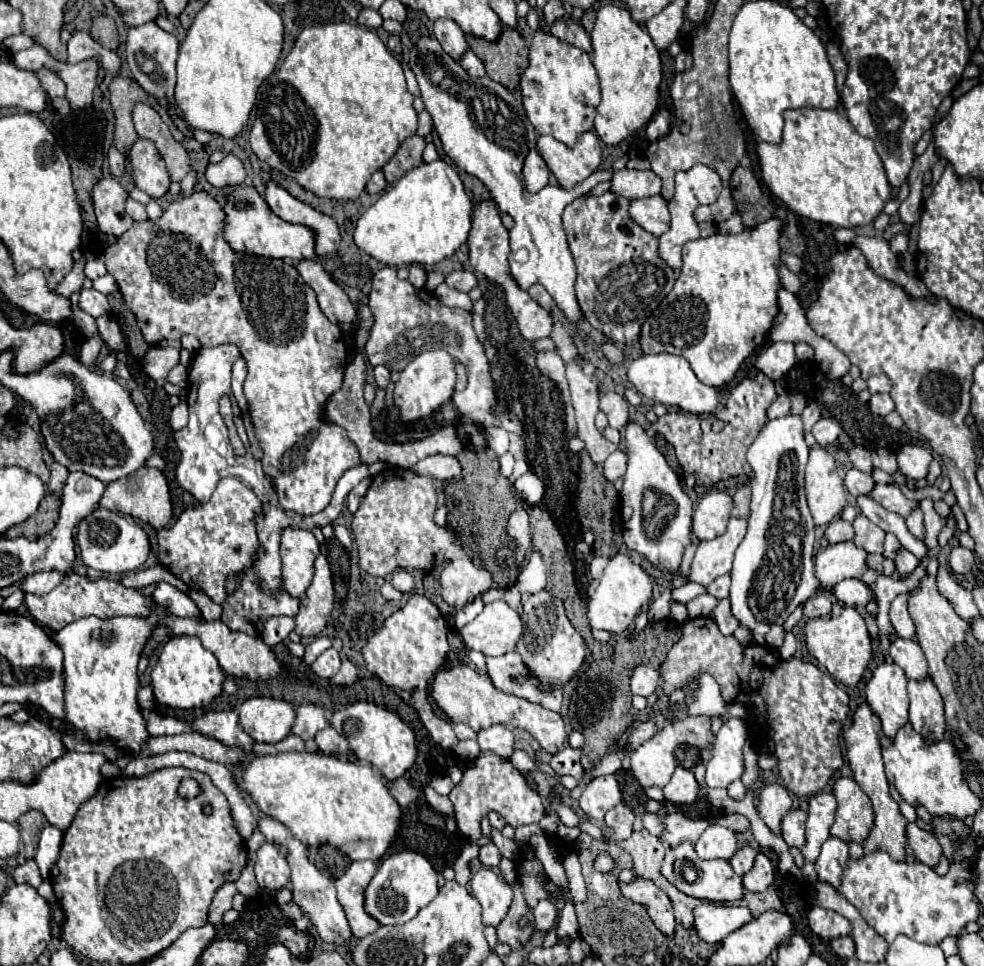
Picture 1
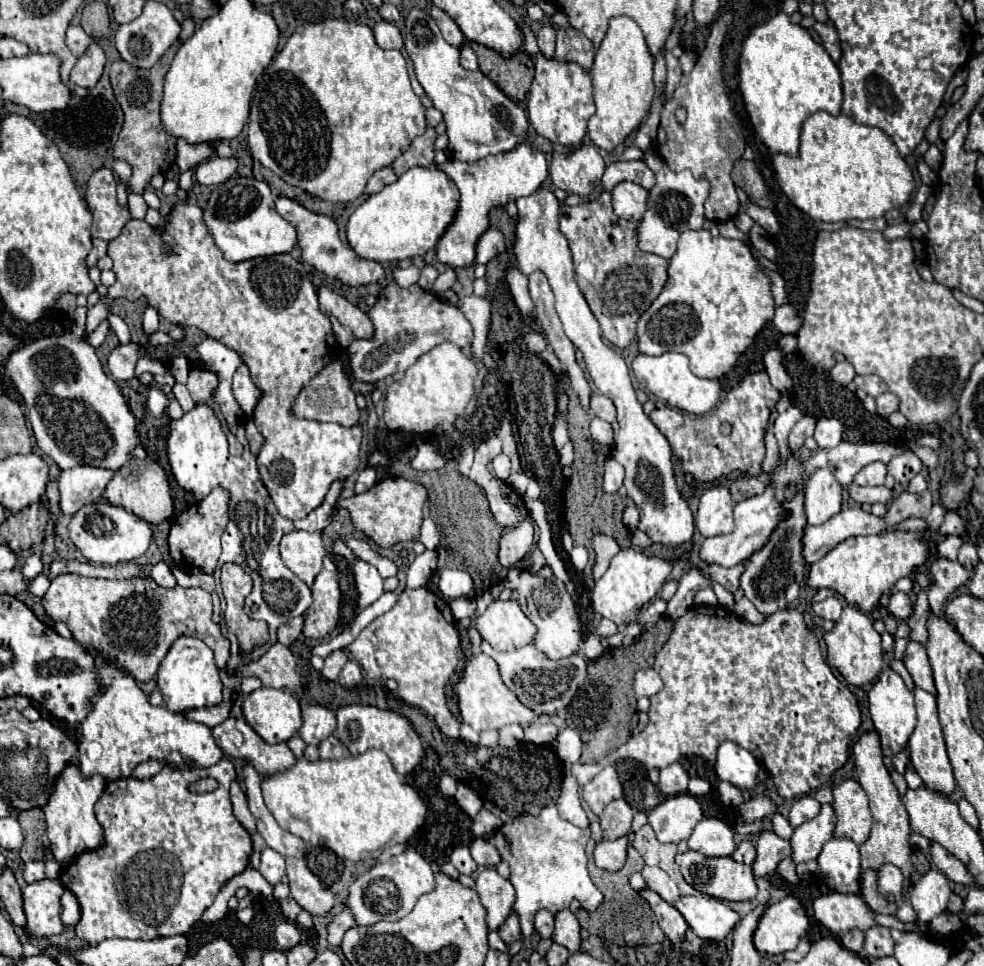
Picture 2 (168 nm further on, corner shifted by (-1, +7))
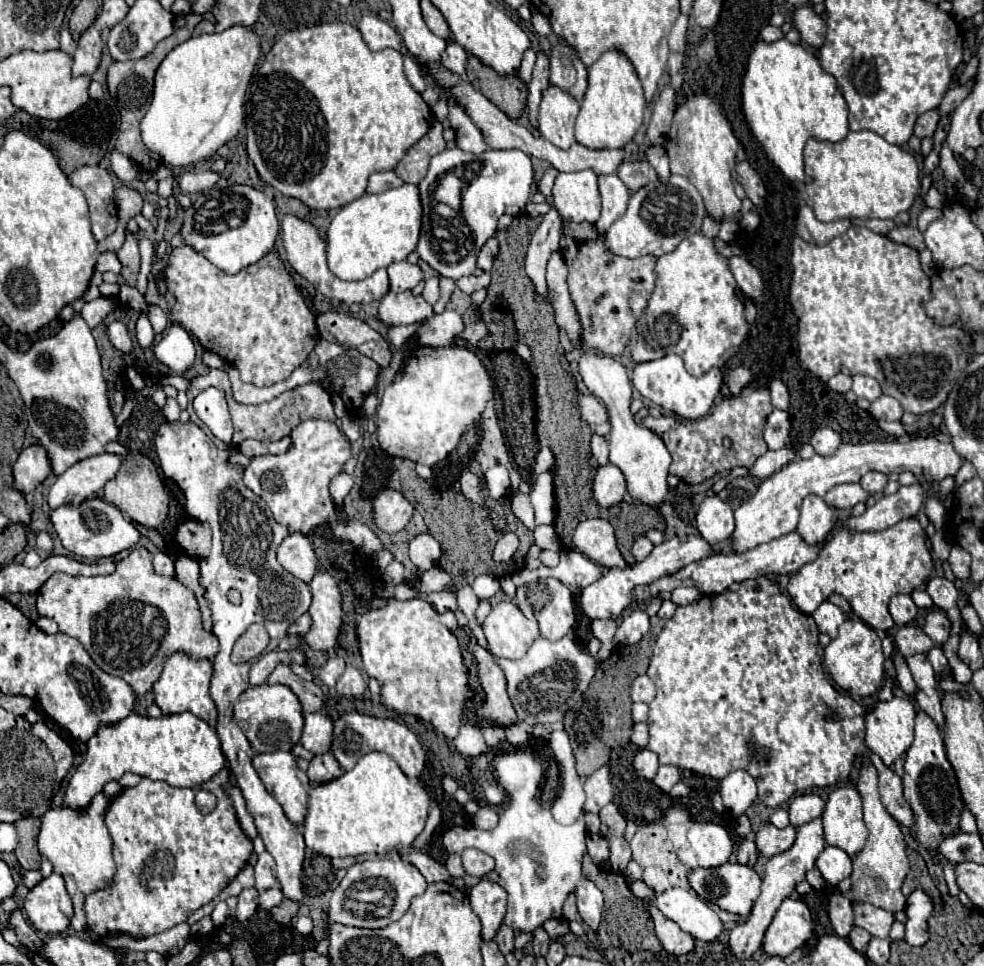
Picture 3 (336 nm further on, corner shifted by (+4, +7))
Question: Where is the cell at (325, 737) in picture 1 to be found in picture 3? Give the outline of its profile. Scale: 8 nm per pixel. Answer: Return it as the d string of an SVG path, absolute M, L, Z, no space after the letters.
M326 753L326 755L316 755L312 761L310 761L310 767L308 767L308 777L310 777L310 783L316 787L316 785L324 785L324 783L330 783L334 781L336 777L340 777L344 771L340 769L338 761L334 759L332 753Z

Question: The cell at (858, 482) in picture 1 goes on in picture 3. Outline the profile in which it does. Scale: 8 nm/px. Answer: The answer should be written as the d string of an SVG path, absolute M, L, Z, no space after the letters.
M876 471L866 473L866 475L862 477L862 481L860 481L862 489L868 491L870 495L878 495L878 493L882 493L882 489L886 487L886 483L888 483L888 477L882 475L882 473L876 473Z

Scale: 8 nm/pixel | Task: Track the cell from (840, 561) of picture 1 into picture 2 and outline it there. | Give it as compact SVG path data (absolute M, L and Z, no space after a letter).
M889 531L885 535L849 537L831 549L823 559L811 565L809 585L815 589L827 587L841 593L847 603L857 605L863 611L873 611L879 605L879 595L889 591L897 579L911 575L927 559L927 543L919 541L919 533Z

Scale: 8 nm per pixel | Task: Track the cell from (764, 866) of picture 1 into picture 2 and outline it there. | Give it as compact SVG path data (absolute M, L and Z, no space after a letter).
M763 831L757 843L757 859L753 863L755 877L769 877L775 873L779 861L791 855L791 845L785 839L779 839L773 831Z

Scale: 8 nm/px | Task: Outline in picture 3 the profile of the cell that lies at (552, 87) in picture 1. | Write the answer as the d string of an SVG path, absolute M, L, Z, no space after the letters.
M548 87L540 103L540 135L560 149L568 149L574 143L574 121L578 117L580 103L566 95L558 87Z

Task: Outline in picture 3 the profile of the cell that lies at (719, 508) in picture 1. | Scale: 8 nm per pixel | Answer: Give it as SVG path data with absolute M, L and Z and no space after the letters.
M710 495L702 501L702 505L696 513L696 525L698 525L700 535L710 545L716 545L716 543L732 537L732 533L734 533L734 511L720 497Z

